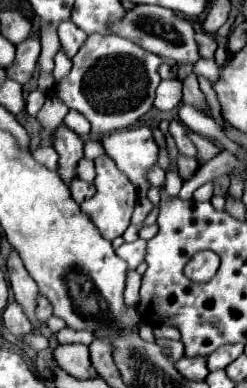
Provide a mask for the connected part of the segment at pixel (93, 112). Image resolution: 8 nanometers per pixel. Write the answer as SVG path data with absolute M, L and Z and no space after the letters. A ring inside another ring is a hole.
M90 35L80 51L72 57L72 69L66 77L60 79L54 87L54 95L64 101L68 109L76 109L82 113L90 125L94 135L106 135L112 131L120 131L126 127L132 127L140 121L142 115L146 115L154 103L154 91L160 83L158 67L162 65L162 59L158 55L152 55L144 51L142 47L136 47L136 43L116 37L116 35Z

